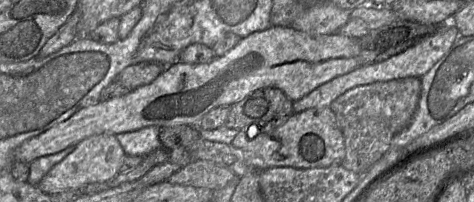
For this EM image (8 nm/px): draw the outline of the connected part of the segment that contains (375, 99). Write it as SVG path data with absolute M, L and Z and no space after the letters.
M407 77L354 87L330 105L345 140L346 155L341 165L365 174L390 148L395 134L408 126L417 109L421 79Z

